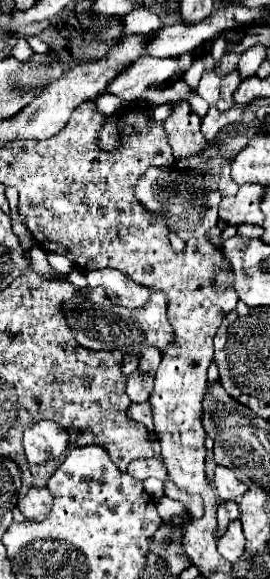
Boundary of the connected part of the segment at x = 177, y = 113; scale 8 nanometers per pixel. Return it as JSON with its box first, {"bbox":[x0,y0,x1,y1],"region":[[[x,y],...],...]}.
{"bbox":[164,101,206,161],"region":[[[186,101],[172,103],[172,113],[164,121],[164,129],[168,133],[168,141],[176,161],[200,153],[200,149],[206,145],[200,123],[202,119],[192,111]]]}

